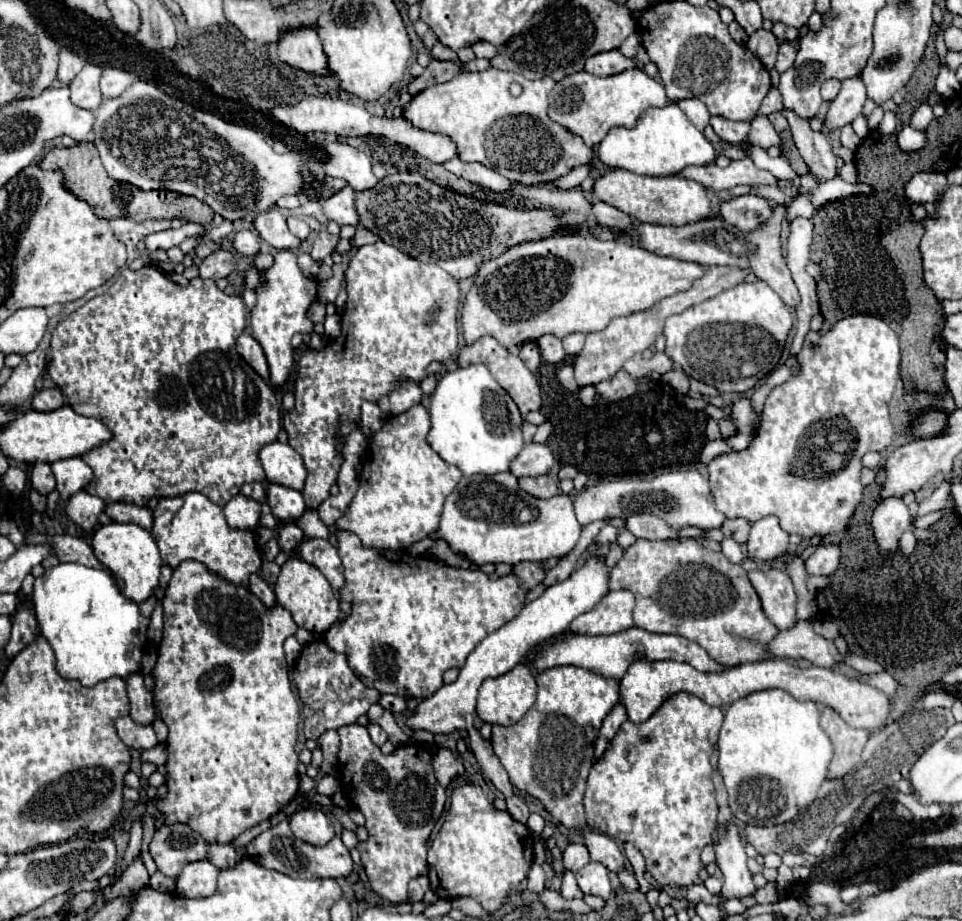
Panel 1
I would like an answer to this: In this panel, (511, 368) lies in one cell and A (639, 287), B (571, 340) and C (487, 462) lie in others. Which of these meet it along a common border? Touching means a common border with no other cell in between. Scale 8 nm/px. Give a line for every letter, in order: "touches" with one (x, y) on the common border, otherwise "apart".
A: touches (488, 335)
B: apart
C: touches (497, 383)

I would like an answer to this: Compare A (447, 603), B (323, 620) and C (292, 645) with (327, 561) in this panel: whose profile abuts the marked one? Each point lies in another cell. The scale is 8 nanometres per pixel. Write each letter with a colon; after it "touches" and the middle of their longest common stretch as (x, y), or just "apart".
A: touches (343, 568)
B: touches (319, 571)
C: apart

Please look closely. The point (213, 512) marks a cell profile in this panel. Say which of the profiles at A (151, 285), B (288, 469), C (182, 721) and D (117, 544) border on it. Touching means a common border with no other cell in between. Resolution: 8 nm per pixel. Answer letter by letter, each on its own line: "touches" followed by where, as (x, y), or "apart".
A: touches (194, 491)
B: apart
C: touches (211, 571)
D: touches (157, 546)

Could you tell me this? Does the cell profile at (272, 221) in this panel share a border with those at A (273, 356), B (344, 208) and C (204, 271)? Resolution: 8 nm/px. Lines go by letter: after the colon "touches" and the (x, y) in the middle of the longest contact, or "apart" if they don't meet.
A: touches (289, 249)
B: apart
C: apart

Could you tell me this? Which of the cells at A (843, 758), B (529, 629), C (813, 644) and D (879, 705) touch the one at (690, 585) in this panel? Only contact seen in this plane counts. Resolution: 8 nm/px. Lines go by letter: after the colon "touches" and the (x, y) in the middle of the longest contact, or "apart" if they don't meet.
A: apart
B: touches (609, 580)
C: touches (771, 641)
D: touches (748, 662)

